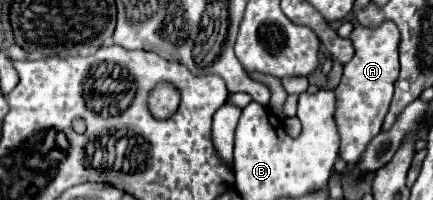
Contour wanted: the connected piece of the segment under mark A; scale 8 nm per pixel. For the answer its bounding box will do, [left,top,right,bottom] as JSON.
[334,20,400,166]

